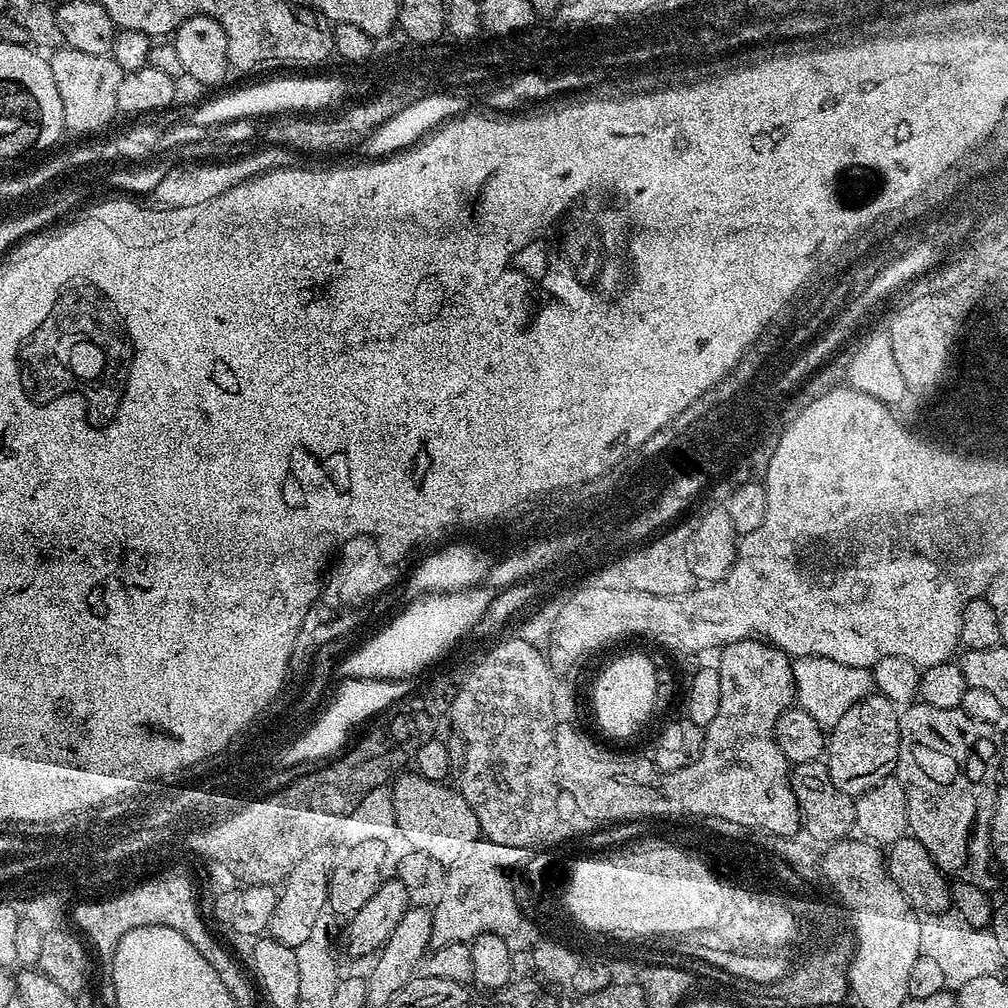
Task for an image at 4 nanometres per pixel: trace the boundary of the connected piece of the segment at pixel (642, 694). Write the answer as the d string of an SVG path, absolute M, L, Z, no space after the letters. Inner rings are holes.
M628 652L625 656L613 655L599 670L598 677L600 680L590 685L590 692L596 696L596 704L590 708L591 715L613 734L613 741L620 742L634 735L651 718L652 711L657 711L658 667L640 652Z

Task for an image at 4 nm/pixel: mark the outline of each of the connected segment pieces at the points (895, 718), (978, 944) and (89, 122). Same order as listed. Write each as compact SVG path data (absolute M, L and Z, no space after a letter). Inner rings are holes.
M873 694L854 702L838 726L834 726L826 736L826 763L830 778L838 790L853 798L860 793L878 786L896 771L896 759L900 749L900 712L881 694Z
M955 912L932 914L925 919L919 932L920 955L930 958L941 968L945 983L959 986L971 978L987 975L988 966L1001 963L1000 951L991 929L970 926Z
M61 46L47 61L50 74L54 74L54 86L58 86L58 98L62 98L62 118L67 117L72 127L92 134L118 116L118 82L122 82L125 72L111 55L85 54L83 50Z

